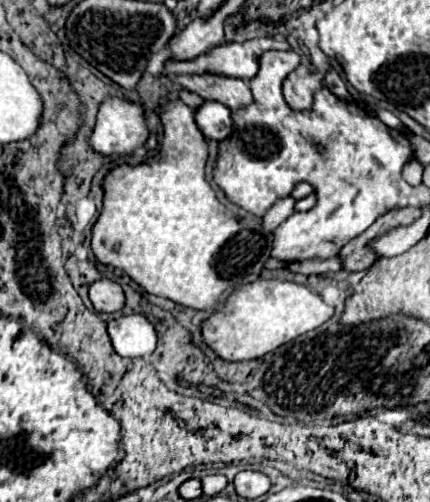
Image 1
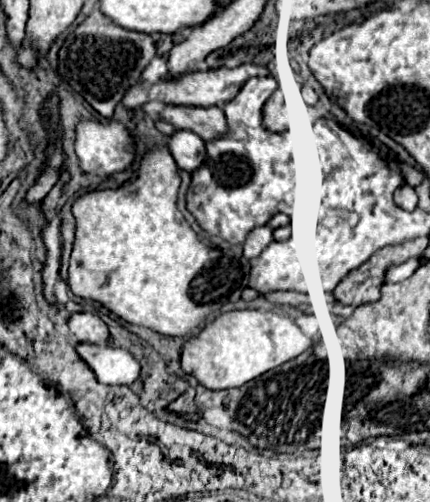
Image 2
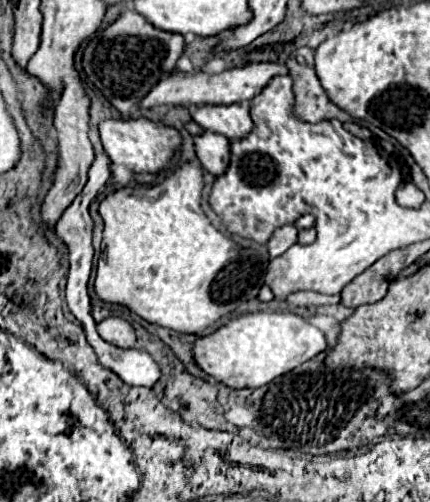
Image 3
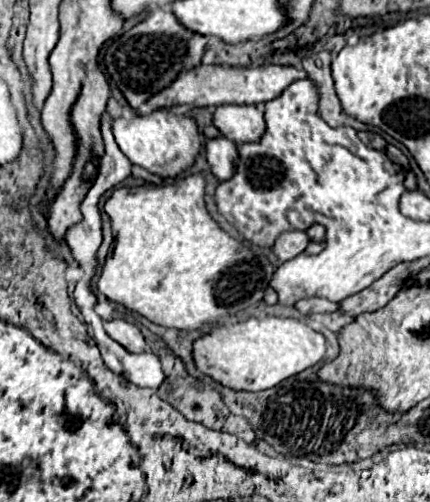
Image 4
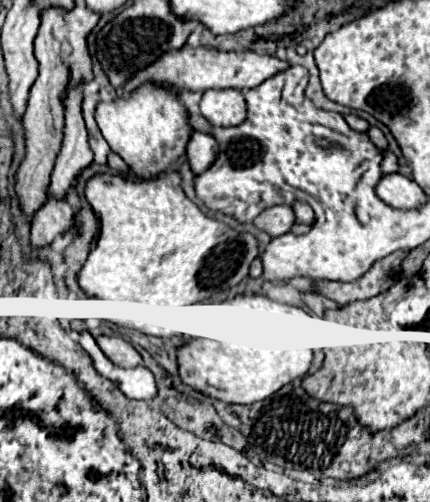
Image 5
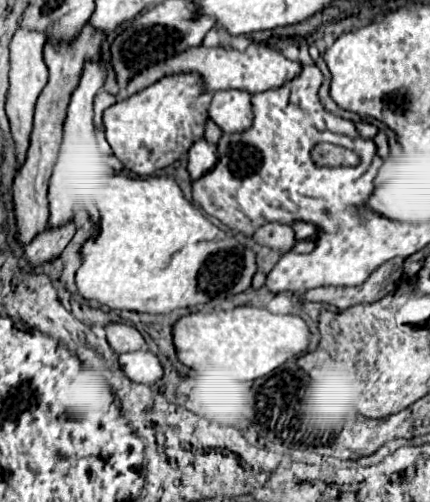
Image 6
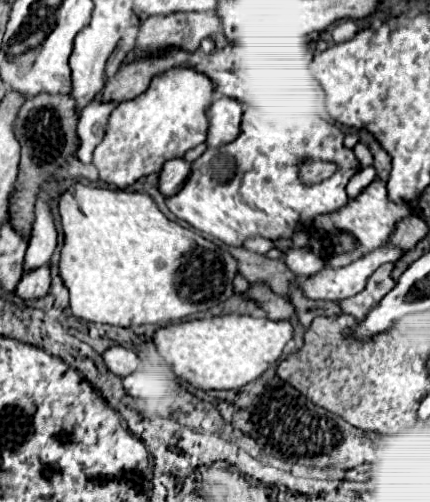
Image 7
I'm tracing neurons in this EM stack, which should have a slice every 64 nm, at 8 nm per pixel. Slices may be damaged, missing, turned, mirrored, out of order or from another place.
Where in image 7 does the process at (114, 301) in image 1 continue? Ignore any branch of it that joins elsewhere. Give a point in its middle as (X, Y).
(120, 361)

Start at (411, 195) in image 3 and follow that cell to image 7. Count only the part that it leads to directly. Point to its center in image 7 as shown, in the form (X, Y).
(368, 217)

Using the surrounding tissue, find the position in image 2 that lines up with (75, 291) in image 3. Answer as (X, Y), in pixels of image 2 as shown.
(46, 290)

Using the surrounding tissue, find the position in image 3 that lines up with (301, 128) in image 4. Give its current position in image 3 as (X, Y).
(285, 124)

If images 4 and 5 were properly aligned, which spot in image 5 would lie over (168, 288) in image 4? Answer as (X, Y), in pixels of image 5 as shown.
(158, 280)

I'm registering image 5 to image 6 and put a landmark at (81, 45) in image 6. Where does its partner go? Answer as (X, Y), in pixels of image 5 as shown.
(71, 39)

